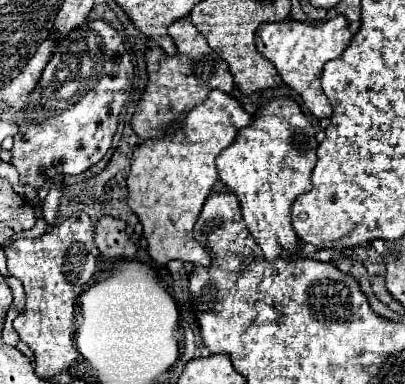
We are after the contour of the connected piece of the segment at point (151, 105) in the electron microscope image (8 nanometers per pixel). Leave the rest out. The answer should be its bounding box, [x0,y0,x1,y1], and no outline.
[131,18,235,140]

